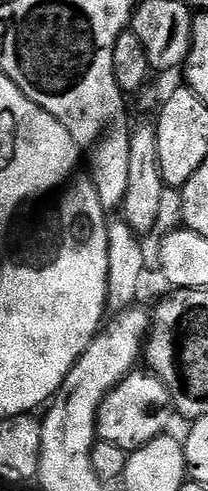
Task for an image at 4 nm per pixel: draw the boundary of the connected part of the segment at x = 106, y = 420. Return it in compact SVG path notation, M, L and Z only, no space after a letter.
M135 370L106 394L98 411L97 439L112 442L112 446L120 446L129 454L163 435L169 429L166 427L170 424L170 416L172 401L164 382L149 371Z

